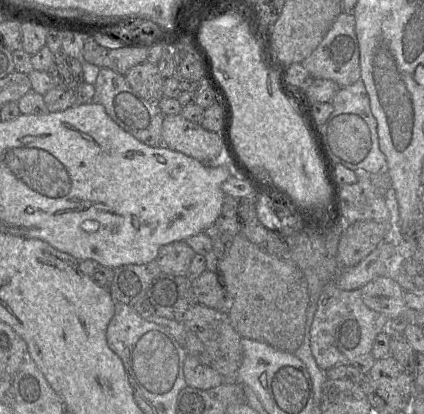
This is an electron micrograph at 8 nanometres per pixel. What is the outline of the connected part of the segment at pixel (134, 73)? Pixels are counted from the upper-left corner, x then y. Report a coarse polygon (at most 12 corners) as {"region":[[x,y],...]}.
{"region":[[143,62],[125,75],[148,102],[163,97],[164,78],[157,64]]}

